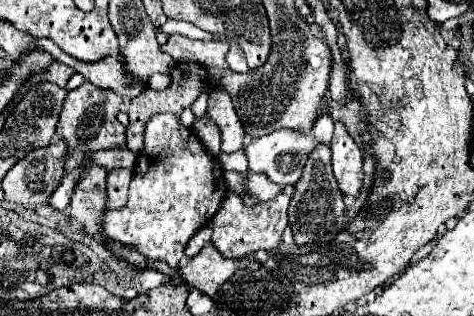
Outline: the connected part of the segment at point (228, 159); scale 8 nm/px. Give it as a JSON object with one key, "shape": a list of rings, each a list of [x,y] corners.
{"shape":[[[238,150],[234,154],[218,154],[218,160],[220,160],[220,166],[222,170],[232,170],[232,172],[248,172],[248,162],[246,162],[246,156],[244,156],[244,150]]]}

